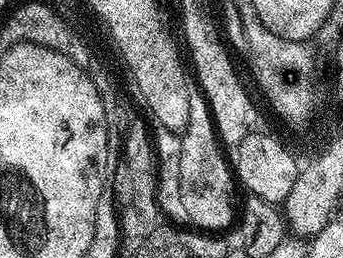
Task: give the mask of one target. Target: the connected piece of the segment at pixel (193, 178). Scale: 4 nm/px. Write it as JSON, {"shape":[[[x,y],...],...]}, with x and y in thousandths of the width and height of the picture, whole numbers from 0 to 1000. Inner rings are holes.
{"shape":[[[577,349],[574,357],[551,357],[551,422],[554,422],[554,453],[557,453],[557,484],[551,492],[551,516],[545,516],[545,531],[528,554],[528,640],[534,640],[534,783],[545,783],[545,814],[557,814],[557,845],[569,845],[569,884],[577,884],[583,895],[589,891],[650,891],[662,872],[671,868],[673,857],[679,864],[691,845],[691,783],[685,798],[685,721],[691,736],[691,705],[679,686],[679,643],[668,624],[665,601],[662,612],[650,601],[656,589],[653,570],[644,562],[644,547],[638,527],[630,519],[630,484],[627,469],[618,457],[615,422],[603,407],[601,384],[592,376],[592,353]]]}

